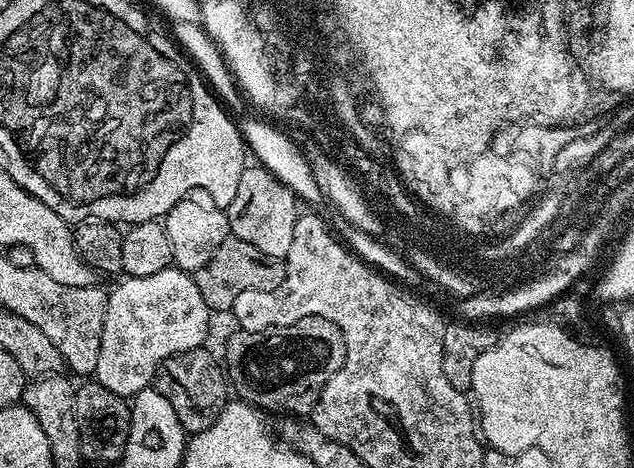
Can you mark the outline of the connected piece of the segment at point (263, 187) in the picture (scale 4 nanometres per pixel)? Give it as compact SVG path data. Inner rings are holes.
M244 168L241 183L237 186L237 198L233 198L225 211L230 235L241 238L241 242L249 242L249 246L257 246L257 250L261 250L265 257L283 260L289 254L289 246L293 242L293 226L297 226L301 204L289 186L279 181L268 168Z

